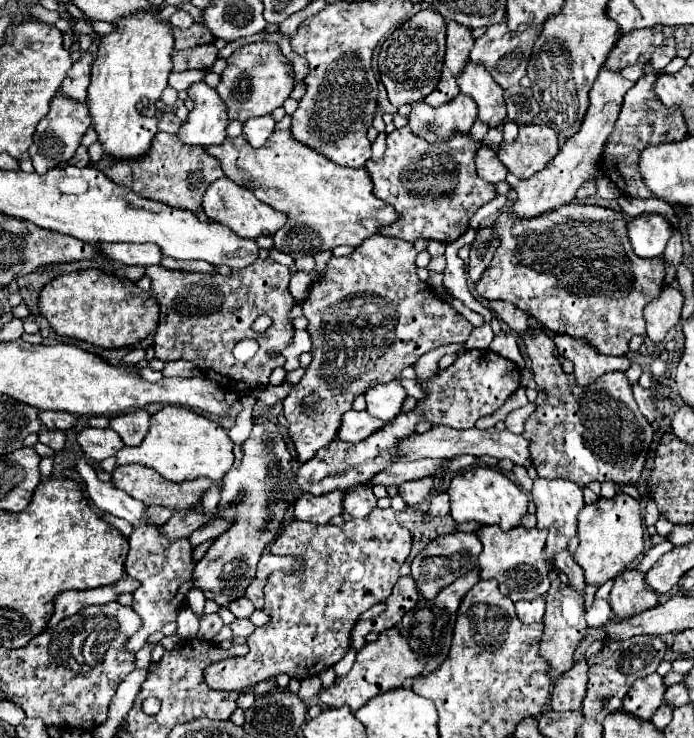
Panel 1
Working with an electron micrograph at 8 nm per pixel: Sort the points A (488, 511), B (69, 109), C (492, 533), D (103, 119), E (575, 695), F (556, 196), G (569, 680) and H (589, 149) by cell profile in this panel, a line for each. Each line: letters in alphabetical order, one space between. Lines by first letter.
A
B
C
D
E G
F H

